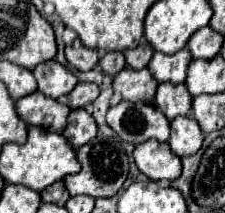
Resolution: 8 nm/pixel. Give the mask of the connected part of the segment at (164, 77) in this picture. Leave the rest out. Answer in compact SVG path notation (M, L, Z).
M181 49L175 55L165 55L165 53L155 53L153 59L149 61L149 71L157 83L183 83L187 65L191 61L191 55L187 49Z

